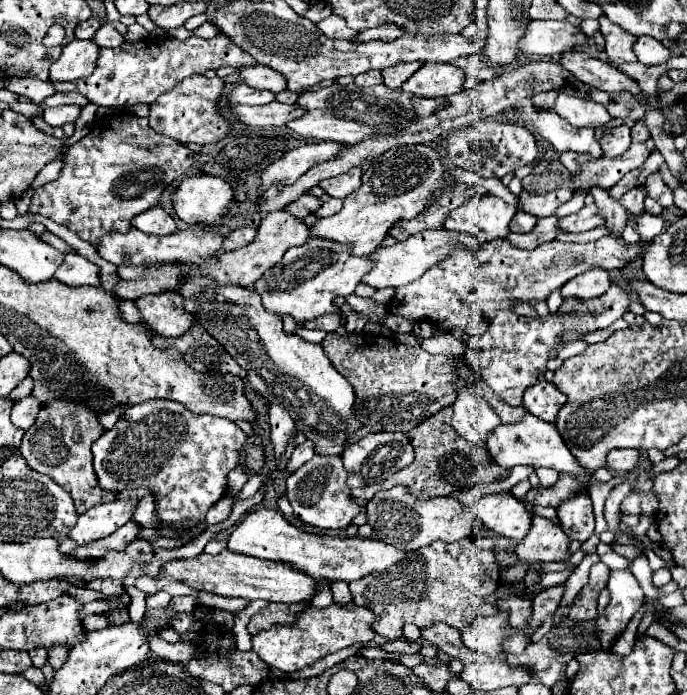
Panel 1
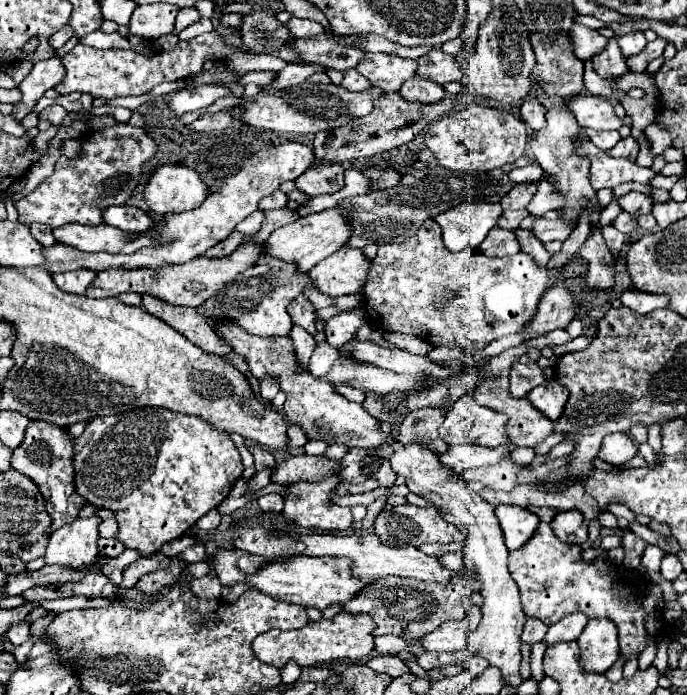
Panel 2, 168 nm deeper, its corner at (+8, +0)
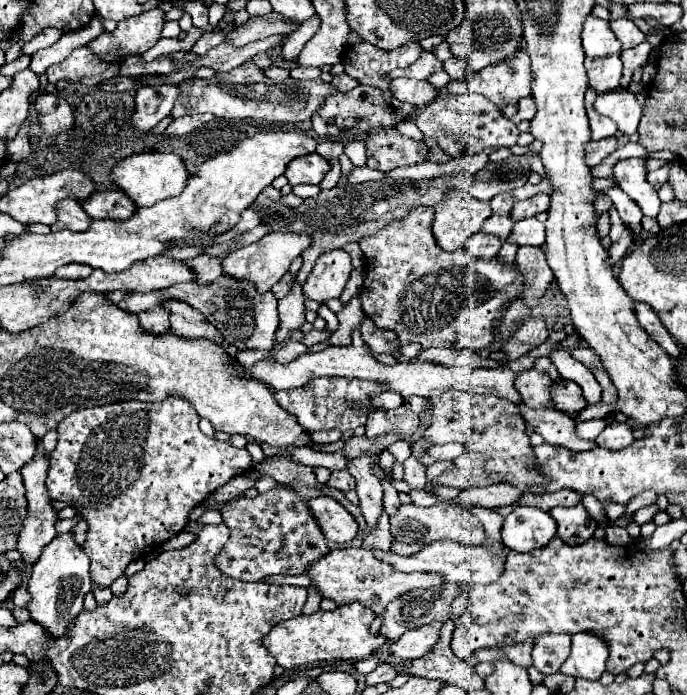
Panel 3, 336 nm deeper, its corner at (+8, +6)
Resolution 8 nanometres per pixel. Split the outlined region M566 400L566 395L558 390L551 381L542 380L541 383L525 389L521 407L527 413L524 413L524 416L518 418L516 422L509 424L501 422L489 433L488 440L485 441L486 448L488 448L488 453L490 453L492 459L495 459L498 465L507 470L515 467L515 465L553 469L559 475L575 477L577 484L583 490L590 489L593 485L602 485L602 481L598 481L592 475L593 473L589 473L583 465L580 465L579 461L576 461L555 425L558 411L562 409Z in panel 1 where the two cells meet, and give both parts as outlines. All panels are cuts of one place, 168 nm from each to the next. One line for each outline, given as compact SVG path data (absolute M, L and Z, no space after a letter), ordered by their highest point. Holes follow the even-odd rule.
M542 380L523 393L522 405L528 414L539 417L544 422L555 422L558 411L566 403L567 397L551 381Z
M524 413L524 416L517 419L516 422L505 424L501 422L489 433L488 440L485 441L488 453L492 459L495 459L498 465L508 469L515 465L530 465L535 468L550 468L559 473L559 475L571 476L577 479L577 484L583 490L590 489L593 485L602 485L593 473L580 465L579 461L569 451L566 442L562 439L555 422L544 422L535 415Z

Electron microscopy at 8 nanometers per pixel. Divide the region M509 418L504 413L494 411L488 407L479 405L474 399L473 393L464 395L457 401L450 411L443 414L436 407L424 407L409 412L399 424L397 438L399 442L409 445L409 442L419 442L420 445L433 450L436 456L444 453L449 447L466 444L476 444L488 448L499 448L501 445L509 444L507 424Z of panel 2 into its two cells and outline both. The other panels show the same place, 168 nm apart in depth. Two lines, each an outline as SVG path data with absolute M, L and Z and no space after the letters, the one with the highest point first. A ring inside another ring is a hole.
M471 393L464 395L464 398L457 401L457 404L445 413L444 422L438 428L438 433L448 447L476 444L488 448L499 448L511 442L507 433L508 423L509 418L504 413L479 405Z
M436 407L416 409L401 420L397 438L406 445L409 445L409 442L419 442L439 456L449 448L438 433L438 428L441 427L444 419L445 414Z

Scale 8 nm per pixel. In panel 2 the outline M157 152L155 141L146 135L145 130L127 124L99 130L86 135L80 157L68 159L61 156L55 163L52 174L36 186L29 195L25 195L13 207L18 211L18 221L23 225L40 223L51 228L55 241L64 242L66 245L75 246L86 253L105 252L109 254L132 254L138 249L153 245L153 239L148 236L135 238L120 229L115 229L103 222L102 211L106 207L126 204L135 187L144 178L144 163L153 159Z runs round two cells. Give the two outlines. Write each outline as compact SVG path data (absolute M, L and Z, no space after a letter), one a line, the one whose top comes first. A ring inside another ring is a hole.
M127 124L99 130L86 135L80 157L68 159L61 156L55 163L52 174L36 186L29 195L25 195L13 207L18 211L18 221L23 225L40 223L55 229L68 223L78 222L87 225L96 225L103 222L102 211L106 207L126 204L135 187L144 178L144 163L153 159L157 152L155 141L146 135L145 130Z
M73 222L51 229L51 232L55 241L75 246L86 253L132 254L154 244L148 236L135 238L104 222L96 225Z

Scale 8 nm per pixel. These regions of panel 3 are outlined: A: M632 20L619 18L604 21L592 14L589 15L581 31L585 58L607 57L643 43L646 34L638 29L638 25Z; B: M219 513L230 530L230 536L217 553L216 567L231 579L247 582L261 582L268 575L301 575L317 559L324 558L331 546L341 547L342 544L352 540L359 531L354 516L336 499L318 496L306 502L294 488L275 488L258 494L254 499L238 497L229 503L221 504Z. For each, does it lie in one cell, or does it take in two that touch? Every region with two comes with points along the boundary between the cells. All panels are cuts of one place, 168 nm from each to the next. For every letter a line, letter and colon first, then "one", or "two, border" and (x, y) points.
A: two, border (609, 21), (609, 27), (623, 49)
B: two, border (308, 502), (307, 508), (311, 516), (324, 538), (331, 545)

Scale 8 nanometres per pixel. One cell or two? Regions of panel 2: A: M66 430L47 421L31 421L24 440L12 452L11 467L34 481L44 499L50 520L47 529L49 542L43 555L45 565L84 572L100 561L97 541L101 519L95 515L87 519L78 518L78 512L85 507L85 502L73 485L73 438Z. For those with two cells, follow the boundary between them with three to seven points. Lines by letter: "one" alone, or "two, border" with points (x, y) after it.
A: two, border (77, 518), (67, 522), (49, 535)

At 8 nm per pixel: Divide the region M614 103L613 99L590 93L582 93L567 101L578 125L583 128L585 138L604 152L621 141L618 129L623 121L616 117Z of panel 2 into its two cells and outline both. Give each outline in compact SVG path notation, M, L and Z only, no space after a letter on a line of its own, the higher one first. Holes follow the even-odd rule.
M582 93L567 101L575 119L582 128L596 130L618 130L623 121L614 112L615 101L602 96Z
M583 128L583 134L595 147L604 150L611 149L621 141L621 135L618 130L596 130Z

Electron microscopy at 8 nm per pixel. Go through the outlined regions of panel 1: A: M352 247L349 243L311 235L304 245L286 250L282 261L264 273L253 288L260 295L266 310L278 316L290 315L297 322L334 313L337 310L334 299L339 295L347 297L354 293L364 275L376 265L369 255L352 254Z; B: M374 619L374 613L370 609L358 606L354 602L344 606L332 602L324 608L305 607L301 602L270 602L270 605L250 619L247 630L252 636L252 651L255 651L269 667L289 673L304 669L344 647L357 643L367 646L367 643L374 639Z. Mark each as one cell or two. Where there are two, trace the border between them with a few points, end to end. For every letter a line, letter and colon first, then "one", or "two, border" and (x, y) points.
A: one
B: two, border (305, 608), (290, 623), (271, 624), (252, 636)

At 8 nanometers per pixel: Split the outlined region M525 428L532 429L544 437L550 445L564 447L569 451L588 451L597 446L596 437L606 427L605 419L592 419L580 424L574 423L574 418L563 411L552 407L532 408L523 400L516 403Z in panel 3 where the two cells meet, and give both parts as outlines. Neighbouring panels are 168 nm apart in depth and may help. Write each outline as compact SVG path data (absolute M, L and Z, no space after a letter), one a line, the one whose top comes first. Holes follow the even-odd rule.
M521 400L516 403L516 408L524 419L525 428L532 429L534 433L544 437L544 441L550 445L576 452L588 451L597 446L595 440L579 439L574 418L555 409L554 406L532 408Z
M592 419L584 421L580 424L575 424L576 434L578 434L579 439L592 441L595 440L597 435L606 427L605 419Z

